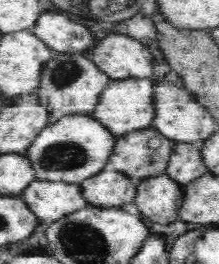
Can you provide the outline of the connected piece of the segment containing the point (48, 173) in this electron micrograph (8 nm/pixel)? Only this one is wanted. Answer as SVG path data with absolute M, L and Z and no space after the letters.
M74 113L64 115L58 121L52 121L45 125L32 144L25 151L25 155L32 162L36 177L39 179L49 179L50 181L67 181L68 183L78 183L96 175L100 170L104 170L109 163L115 142L118 137L93 114L90 113Z

